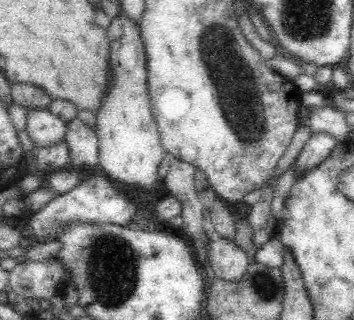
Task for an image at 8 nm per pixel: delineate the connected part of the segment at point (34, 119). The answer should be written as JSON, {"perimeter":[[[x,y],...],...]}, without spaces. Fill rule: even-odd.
{"perimeter":[[[27,108],[26,129],[35,147],[58,143],[65,137],[66,122],[52,114],[49,108]]]}

